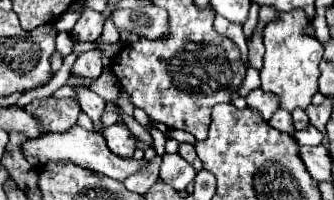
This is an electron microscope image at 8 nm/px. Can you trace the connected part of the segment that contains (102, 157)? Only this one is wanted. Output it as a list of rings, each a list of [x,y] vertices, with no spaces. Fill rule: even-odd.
[[[73,126],[69,128],[67,132],[61,132],[61,134],[43,134],[39,138],[33,138],[33,140],[27,140],[25,144],[21,144],[21,152],[23,156],[27,158],[27,162],[35,168],[39,166],[45,166],[47,162],[57,162],[57,160],[67,160],[67,162],[73,162],[81,168],[87,168],[87,170],[93,170],[93,172],[99,172],[103,176],[109,176],[109,178],[115,178],[115,180],[125,180],[127,176],[131,176],[135,170],[139,170],[141,166],[147,164],[147,160],[121,160],[121,156],[113,156],[105,144],[105,138],[103,134],[99,132],[89,132],[81,126]]]

